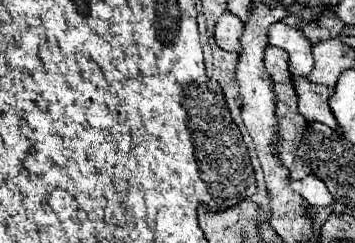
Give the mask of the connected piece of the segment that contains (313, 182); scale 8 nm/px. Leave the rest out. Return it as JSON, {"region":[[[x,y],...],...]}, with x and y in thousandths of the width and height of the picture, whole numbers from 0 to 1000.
{"region":[[[865,724],[842,749],[820,749],[820,774],[848,798],[882,856],[915,856],[927,840],[938,840],[938,807],[927,798],[921,765],[910,757],[910,741],[899,741],[893,724]]]}

